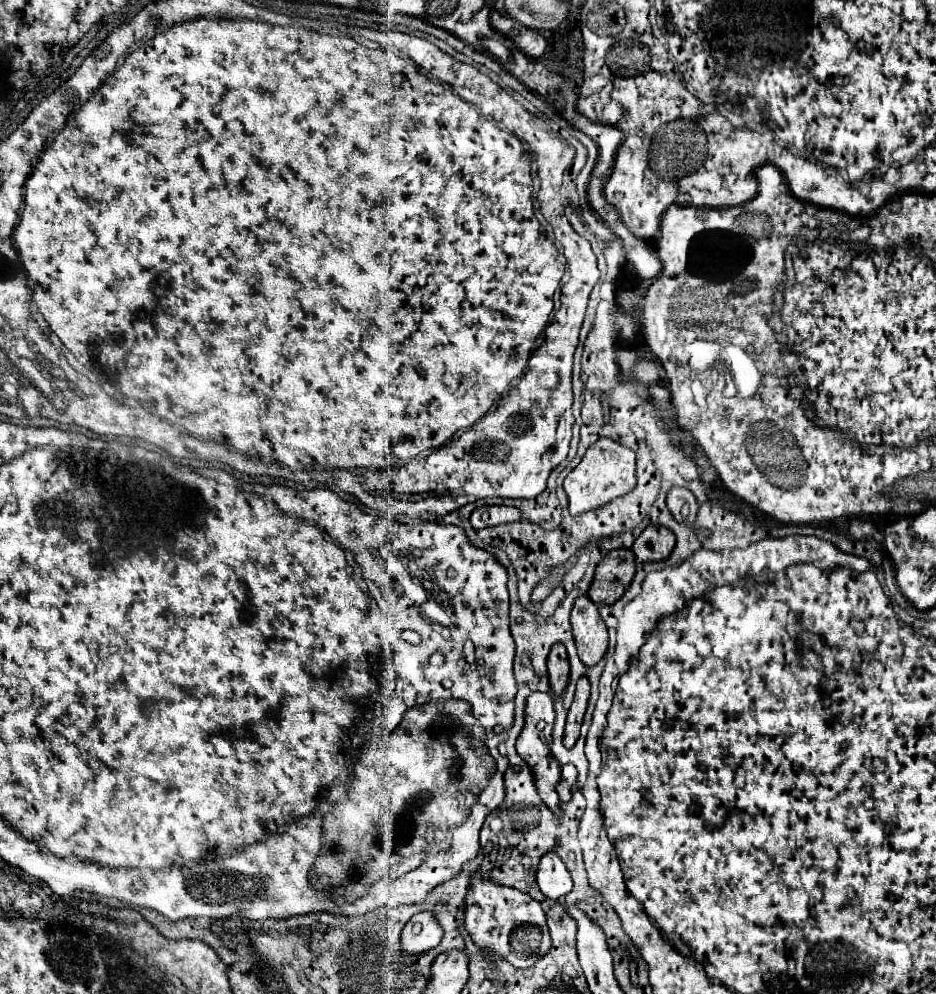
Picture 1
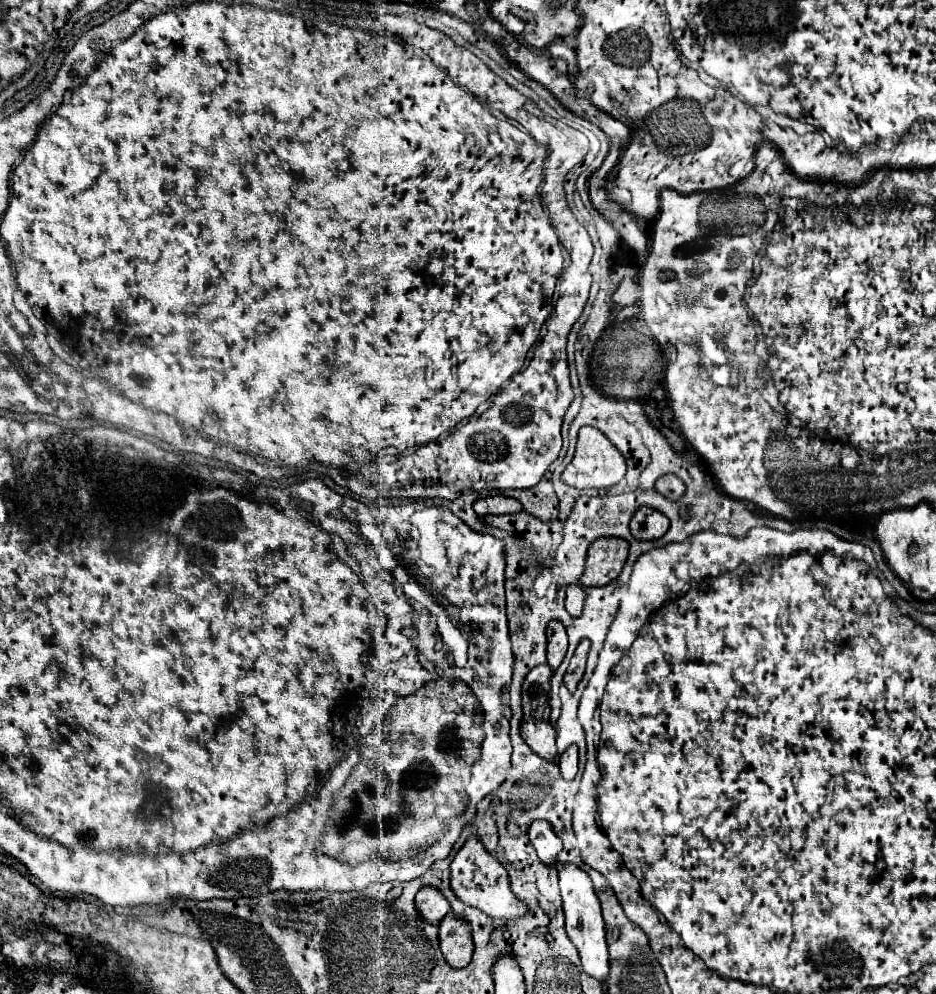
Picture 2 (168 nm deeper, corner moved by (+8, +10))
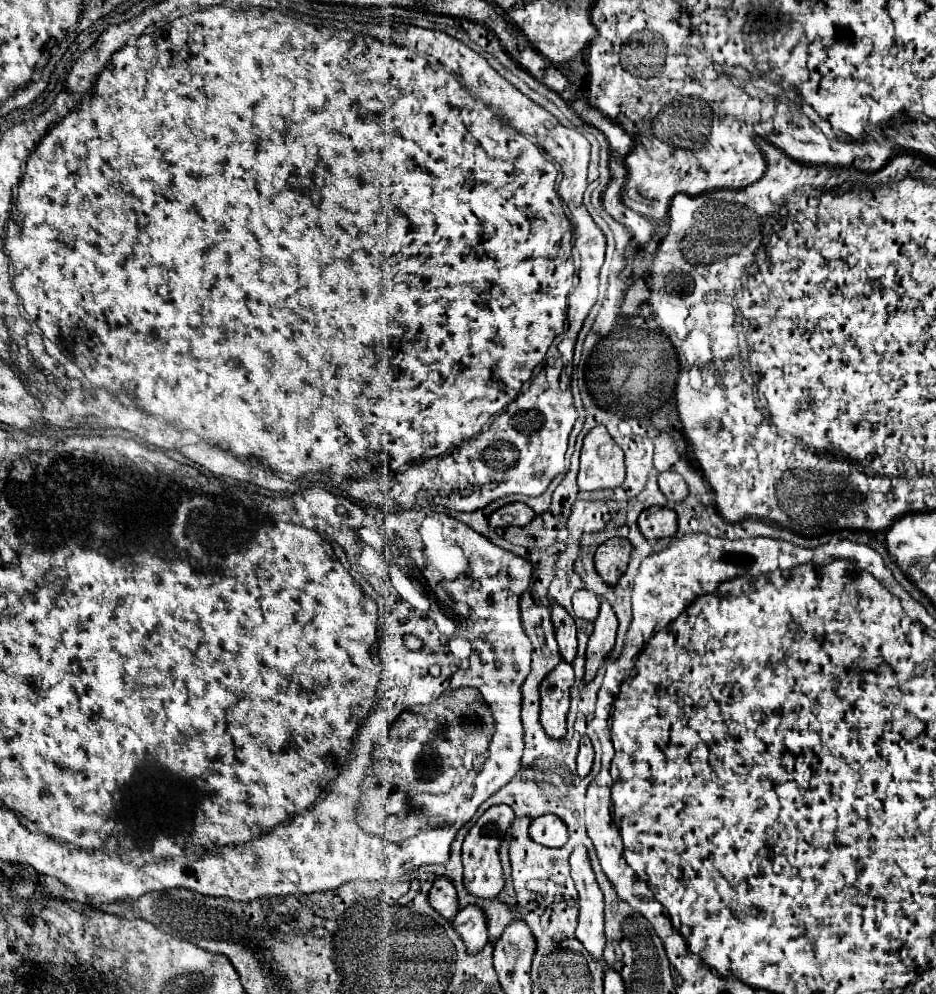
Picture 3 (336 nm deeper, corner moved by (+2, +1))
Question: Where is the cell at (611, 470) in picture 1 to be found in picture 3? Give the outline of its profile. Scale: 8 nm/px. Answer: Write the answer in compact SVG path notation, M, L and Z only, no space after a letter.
M603 426L593 428L581 450L581 468L577 476L579 490L607 490L617 488L625 480L623 450L613 442Z

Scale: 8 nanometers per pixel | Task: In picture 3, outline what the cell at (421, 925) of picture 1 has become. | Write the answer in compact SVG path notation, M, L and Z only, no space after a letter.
M437 878L429 890L429 902L431 902L431 908L437 910L445 920L453 920L457 910L459 910L459 904L457 904L457 892L451 884L449 878Z

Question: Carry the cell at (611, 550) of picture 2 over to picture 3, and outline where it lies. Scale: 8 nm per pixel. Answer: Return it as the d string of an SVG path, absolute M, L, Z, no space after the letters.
M611 538L597 548L595 570L605 584L615 586L619 582L619 578L627 570L631 552L633 552L633 546L625 538Z

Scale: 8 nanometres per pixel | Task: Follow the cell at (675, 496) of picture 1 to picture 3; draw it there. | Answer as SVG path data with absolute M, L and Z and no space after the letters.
M661 472L659 474L659 488L671 504L683 502L683 498L687 496L687 484L677 472Z

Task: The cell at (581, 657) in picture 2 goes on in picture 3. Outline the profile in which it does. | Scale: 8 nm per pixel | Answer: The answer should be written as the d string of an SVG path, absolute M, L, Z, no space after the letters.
M601 602L601 612L595 620L595 630L587 644L587 662L585 662L585 676L583 676L585 684L589 684L595 678L597 668L611 652L615 644L615 632L617 632L617 616L611 610L609 602Z

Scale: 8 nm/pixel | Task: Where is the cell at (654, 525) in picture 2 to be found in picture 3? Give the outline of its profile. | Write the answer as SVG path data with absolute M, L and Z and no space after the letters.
M655 506L649 510L643 510L639 514L639 530L647 540L657 540L665 536L673 536L677 532L677 516L669 506Z

